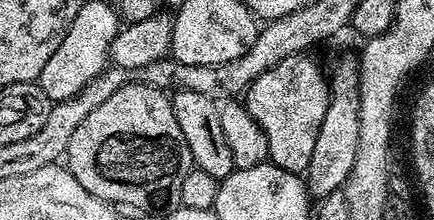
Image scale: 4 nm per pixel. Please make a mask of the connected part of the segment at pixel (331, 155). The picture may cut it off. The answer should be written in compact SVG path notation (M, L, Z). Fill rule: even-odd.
M343 57L329 72L330 97L327 114L324 115L319 137L315 140L314 153L305 181L310 195L320 198L342 189L356 160L357 146L360 138L358 104L358 70L354 57Z

